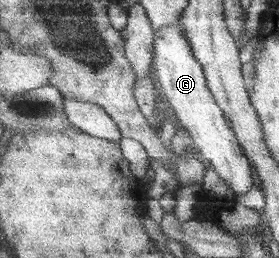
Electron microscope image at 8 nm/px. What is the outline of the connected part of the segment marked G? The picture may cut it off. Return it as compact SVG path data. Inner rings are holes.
M180 21L156 32L154 57L154 69L158 83L173 107L176 117L190 134L193 141L192 149L195 149L200 157L209 161L209 167L215 168L215 171L224 179L224 182L234 192L235 199L237 195L253 189L255 179L253 179L253 169L249 165L246 152L232 124L211 92L205 69L195 57L194 48L191 47L185 27Z

